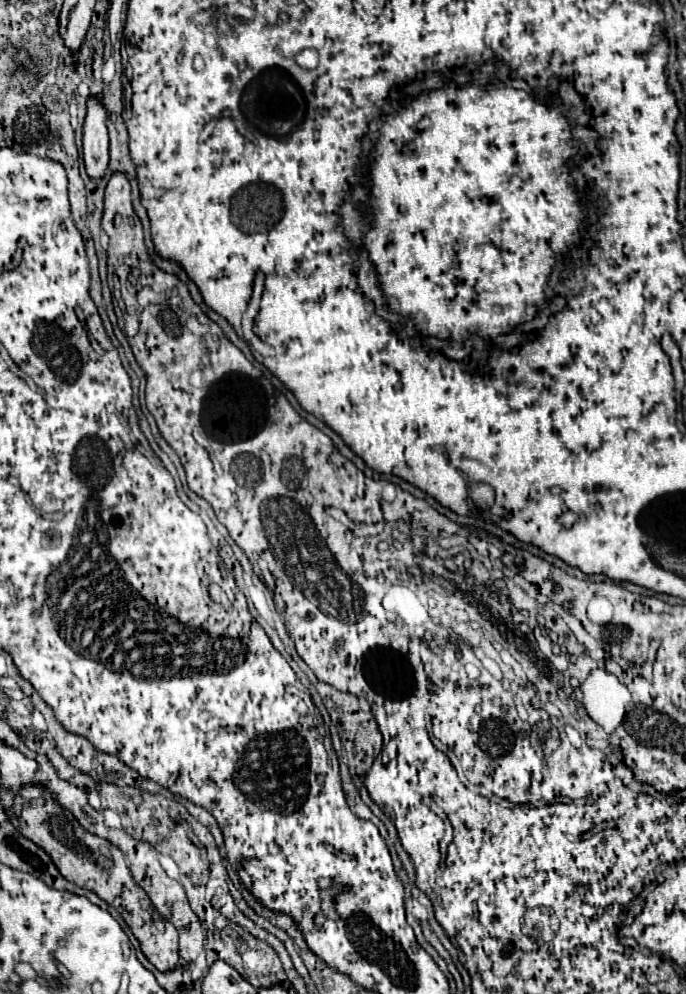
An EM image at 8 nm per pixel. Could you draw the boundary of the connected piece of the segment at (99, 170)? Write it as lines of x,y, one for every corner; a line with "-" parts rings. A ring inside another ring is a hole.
88,100
88,114
84,120
84,166
86,174
100,180
108,170
108,132
106,110
98,100

